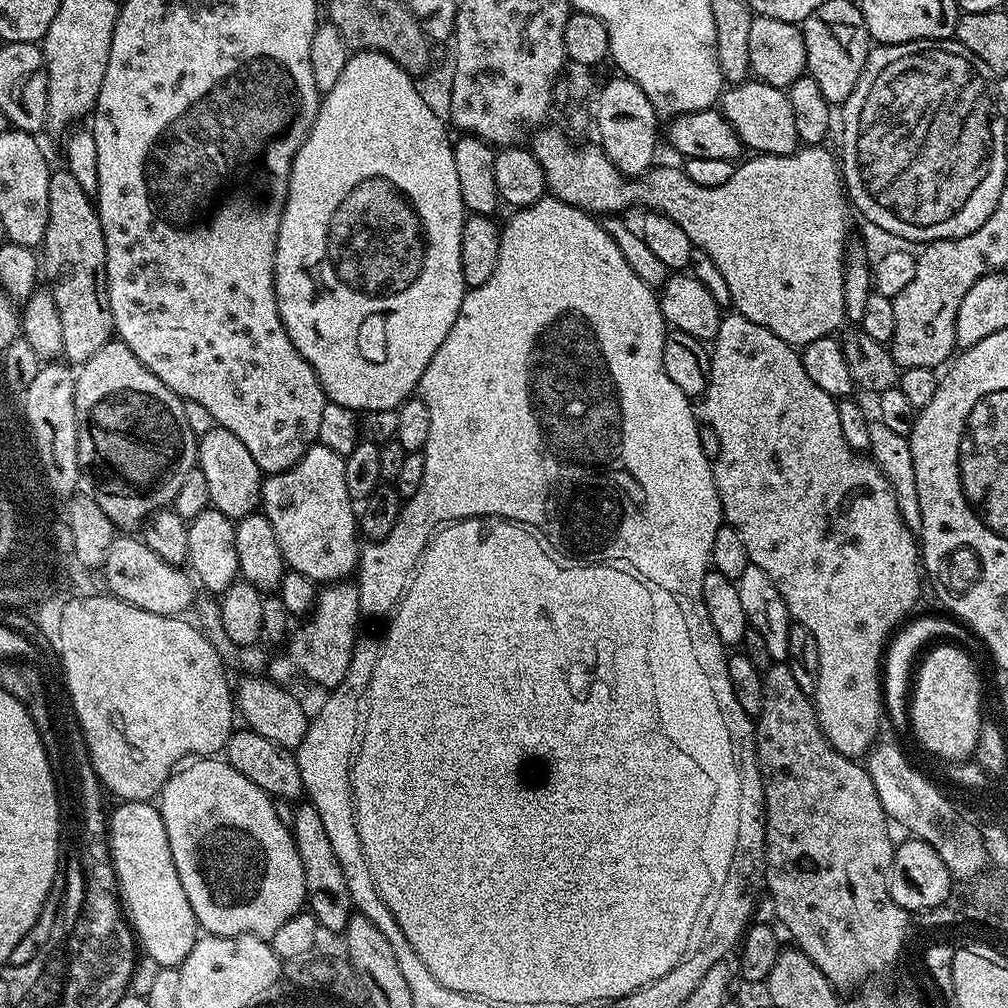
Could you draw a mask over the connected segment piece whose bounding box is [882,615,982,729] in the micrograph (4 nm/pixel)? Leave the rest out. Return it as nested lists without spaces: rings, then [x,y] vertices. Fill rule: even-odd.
[[[944,615],[945,617],[918,616],[909,619],[893,635],[882,661],[882,704],[886,709],[887,719],[889,716],[892,719],[893,726],[896,728],[907,729],[909,727],[910,685],[914,680],[914,669],[917,667],[918,657],[925,649],[941,642],[951,642],[957,646],[963,646],[972,654],[976,654],[976,651],[981,651],[982,648],[980,639],[955,619],[949,618],[947,615]]]

